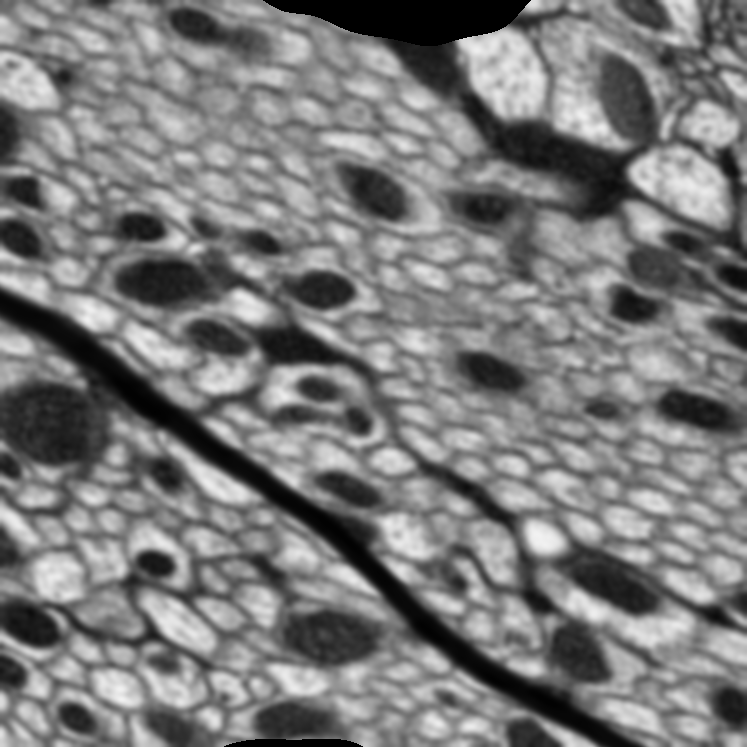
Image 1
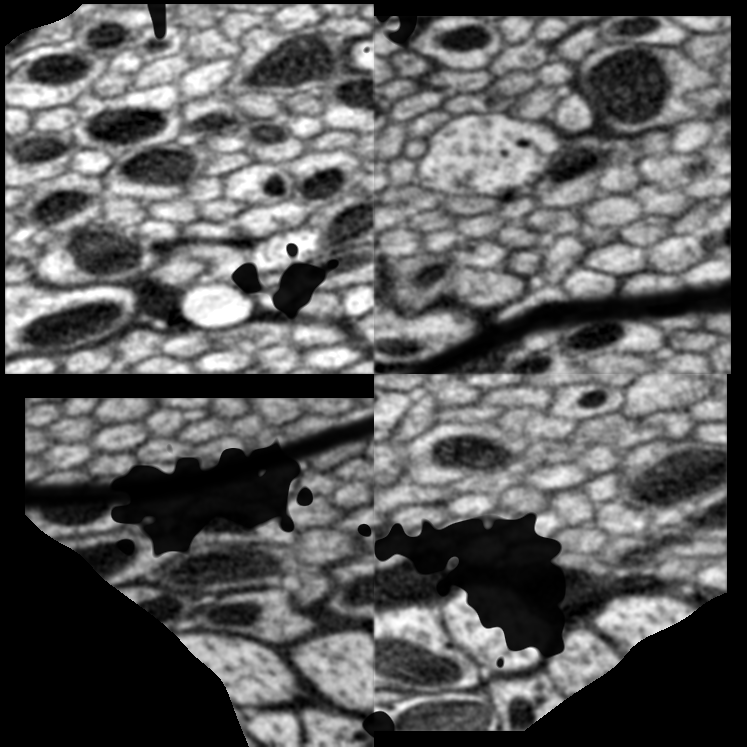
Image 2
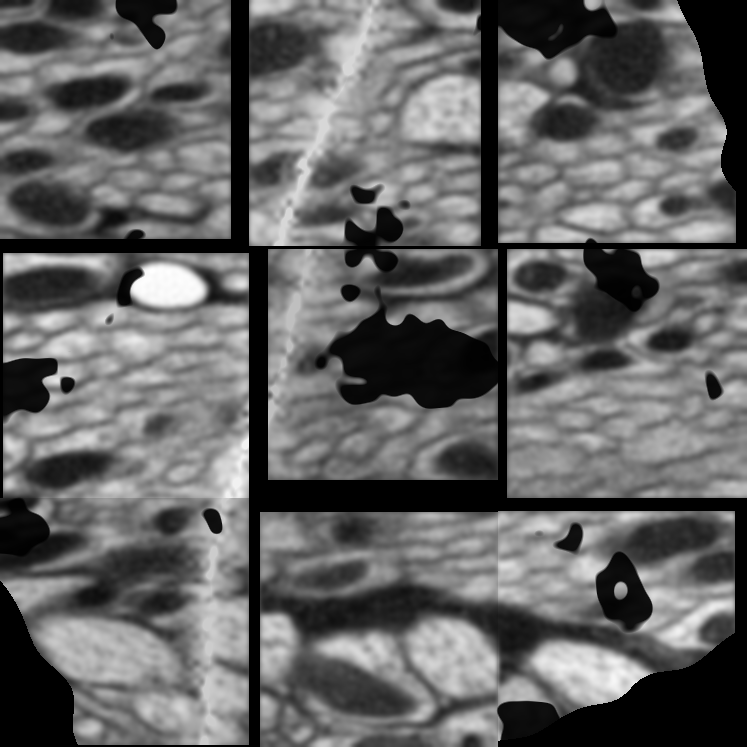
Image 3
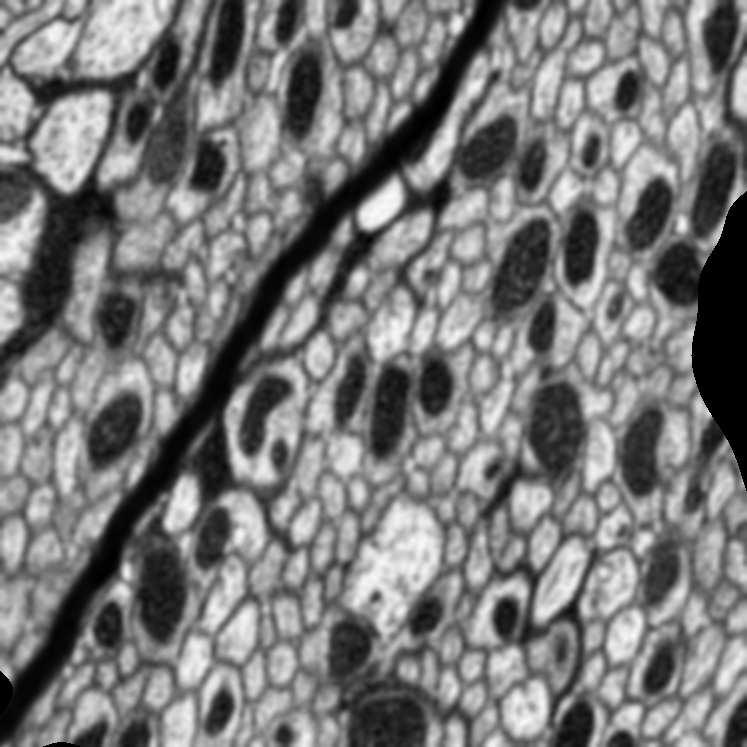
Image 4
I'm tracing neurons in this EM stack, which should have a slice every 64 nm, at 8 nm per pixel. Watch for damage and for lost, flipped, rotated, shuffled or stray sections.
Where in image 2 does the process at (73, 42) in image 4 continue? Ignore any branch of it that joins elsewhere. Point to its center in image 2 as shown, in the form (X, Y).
(279, 728)

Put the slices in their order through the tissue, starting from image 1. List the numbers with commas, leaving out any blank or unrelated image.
1, 4, 3, 2

